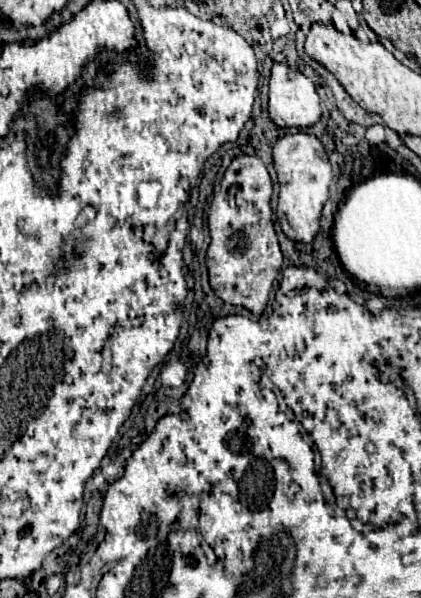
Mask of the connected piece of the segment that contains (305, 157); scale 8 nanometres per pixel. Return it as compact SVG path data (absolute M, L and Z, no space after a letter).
M306 132L286 134L274 144L274 168L280 184L278 218L284 234L296 242L312 242L320 230L322 206L328 200L332 166L322 142Z

